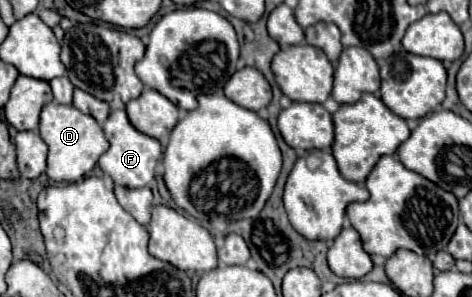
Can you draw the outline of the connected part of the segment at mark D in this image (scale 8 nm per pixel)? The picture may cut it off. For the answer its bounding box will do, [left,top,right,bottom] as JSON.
[40,102,108,182]

